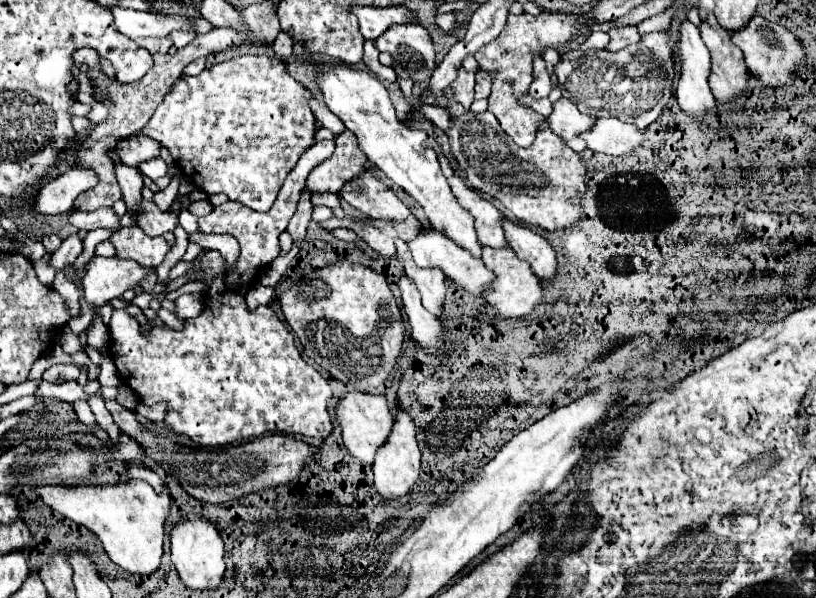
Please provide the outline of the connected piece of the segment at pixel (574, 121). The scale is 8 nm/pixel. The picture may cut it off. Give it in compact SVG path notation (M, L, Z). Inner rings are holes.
M560 98L552 104L552 114L546 118L546 122L554 134L558 134L562 140L570 140L588 130L594 124L594 116L582 114L566 98Z

